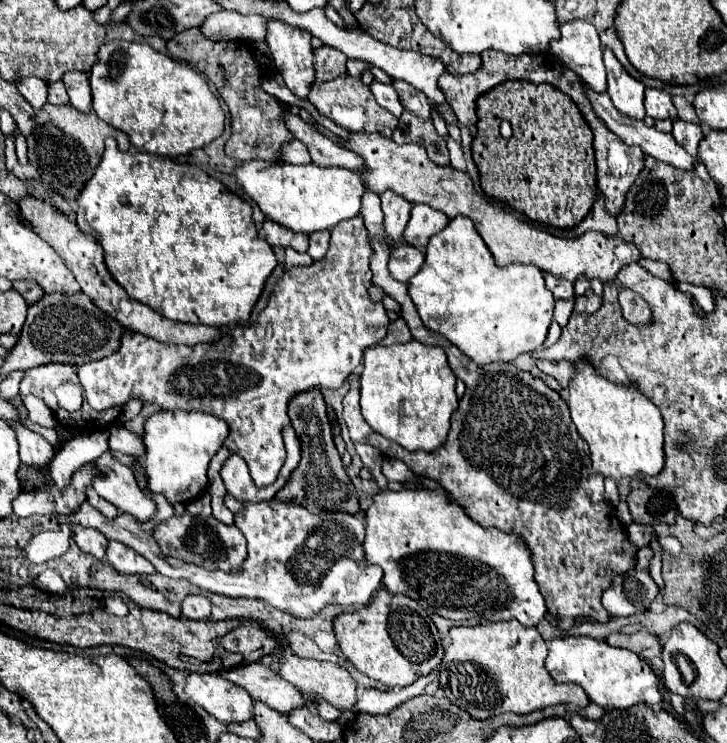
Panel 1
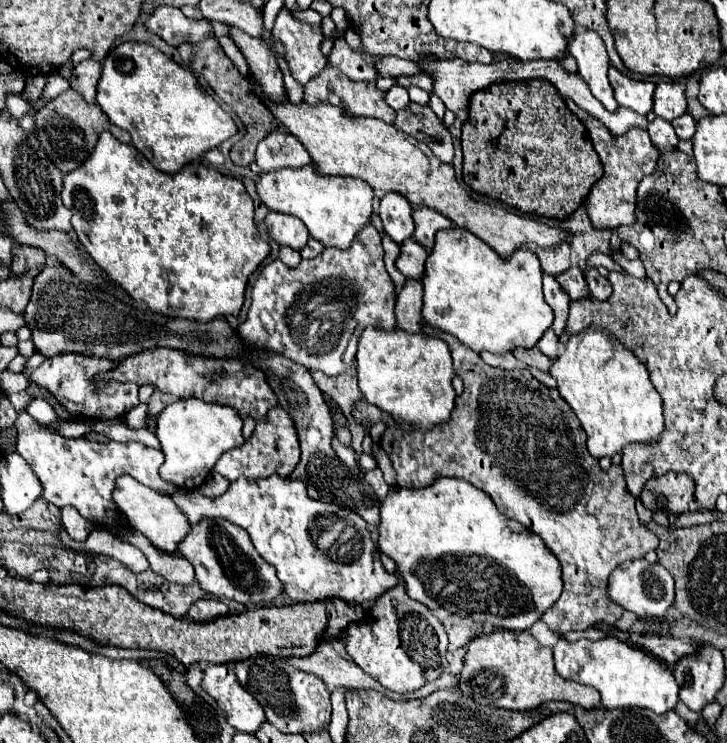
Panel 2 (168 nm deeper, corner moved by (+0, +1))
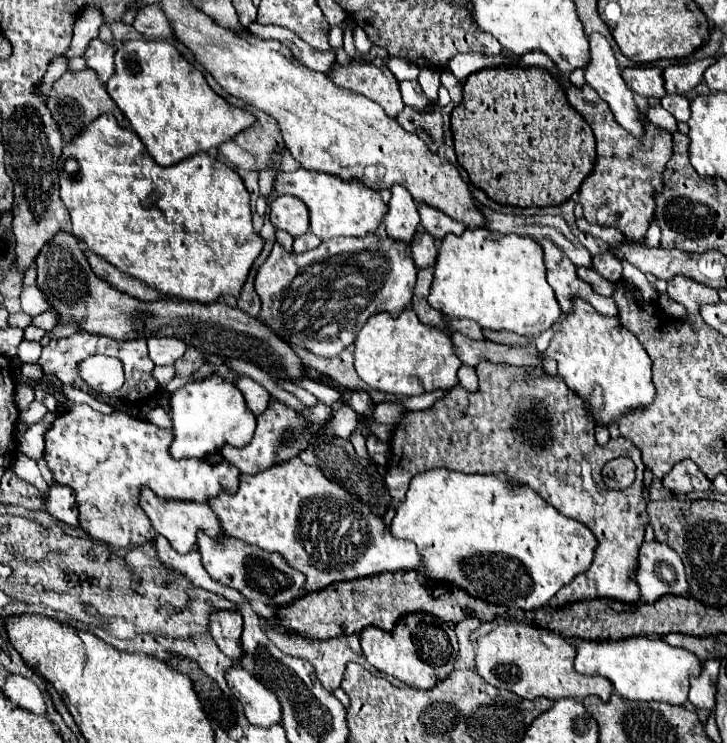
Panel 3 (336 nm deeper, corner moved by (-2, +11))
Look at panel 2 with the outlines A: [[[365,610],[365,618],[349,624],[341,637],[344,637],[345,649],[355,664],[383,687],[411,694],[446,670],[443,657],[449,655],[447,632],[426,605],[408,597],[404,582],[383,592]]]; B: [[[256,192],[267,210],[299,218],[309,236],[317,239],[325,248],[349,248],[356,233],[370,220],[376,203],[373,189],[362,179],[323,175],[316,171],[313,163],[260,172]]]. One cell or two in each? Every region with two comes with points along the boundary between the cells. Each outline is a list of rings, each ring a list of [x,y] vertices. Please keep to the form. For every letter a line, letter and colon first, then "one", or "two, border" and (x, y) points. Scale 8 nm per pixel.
A: one
B: one

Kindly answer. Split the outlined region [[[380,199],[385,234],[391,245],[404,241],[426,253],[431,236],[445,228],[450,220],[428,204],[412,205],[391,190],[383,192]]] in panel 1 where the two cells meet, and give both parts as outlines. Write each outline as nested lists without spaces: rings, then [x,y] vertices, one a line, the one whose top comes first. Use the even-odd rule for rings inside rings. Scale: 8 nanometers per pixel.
[[[389,190],[380,195],[384,215],[384,229],[389,244],[400,244],[403,232],[411,218],[412,204]]]
[[[428,204],[412,205],[410,214],[411,218],[403,232],[402,241],[426,253],[431,236],[445,228],[450,219]]]

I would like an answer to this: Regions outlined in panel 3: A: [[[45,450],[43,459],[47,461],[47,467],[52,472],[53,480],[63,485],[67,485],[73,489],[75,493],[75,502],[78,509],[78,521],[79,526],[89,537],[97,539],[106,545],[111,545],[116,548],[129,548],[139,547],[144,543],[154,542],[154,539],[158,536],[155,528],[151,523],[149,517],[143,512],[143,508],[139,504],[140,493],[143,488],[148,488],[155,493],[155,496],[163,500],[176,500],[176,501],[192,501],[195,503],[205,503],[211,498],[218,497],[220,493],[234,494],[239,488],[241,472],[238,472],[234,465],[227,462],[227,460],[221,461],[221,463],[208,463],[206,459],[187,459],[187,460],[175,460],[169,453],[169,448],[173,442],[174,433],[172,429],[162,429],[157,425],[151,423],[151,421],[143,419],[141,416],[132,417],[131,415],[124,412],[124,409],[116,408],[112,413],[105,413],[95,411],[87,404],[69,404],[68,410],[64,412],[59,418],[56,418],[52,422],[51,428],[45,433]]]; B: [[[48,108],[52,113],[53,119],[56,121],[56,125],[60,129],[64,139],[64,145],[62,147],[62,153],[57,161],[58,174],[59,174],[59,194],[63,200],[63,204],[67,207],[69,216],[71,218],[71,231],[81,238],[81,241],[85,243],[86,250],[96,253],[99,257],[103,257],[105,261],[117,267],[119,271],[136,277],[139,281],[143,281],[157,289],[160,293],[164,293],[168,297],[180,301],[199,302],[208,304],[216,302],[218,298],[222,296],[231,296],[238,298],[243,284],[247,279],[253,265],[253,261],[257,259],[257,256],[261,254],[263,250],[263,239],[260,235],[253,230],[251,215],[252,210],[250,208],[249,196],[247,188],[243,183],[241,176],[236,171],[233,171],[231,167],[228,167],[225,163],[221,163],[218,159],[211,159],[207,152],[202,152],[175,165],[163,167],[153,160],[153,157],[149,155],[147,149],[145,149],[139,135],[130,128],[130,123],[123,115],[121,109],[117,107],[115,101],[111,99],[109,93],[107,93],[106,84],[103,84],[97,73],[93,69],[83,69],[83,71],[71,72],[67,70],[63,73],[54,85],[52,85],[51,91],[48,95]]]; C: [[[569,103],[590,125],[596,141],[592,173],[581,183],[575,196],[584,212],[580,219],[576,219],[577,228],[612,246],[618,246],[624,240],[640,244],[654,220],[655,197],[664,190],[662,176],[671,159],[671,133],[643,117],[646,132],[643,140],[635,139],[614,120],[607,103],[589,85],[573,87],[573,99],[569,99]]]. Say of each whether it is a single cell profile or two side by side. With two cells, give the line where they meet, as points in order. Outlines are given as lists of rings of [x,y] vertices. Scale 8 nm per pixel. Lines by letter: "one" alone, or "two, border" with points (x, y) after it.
A: one
B: two, border (129, 128), (121, 126), (107, 112), (95, 118), (64, 142)
C: two, border (583, 216), (590, 222), (615, 227), (626, 239)

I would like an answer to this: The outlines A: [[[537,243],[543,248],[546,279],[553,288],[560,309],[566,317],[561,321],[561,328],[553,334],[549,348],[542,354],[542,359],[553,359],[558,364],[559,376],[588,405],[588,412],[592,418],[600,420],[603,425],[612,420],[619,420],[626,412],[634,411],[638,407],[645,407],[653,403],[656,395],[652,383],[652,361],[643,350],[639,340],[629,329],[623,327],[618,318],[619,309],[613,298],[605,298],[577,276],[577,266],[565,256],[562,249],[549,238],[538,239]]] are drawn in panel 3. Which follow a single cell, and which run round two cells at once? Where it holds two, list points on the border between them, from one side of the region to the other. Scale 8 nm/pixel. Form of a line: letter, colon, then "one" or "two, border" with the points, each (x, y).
A: two, border (567, 315), (571, 310), (571, 298), (577, 295), (594, 306), (602, 314), (617, 316)

